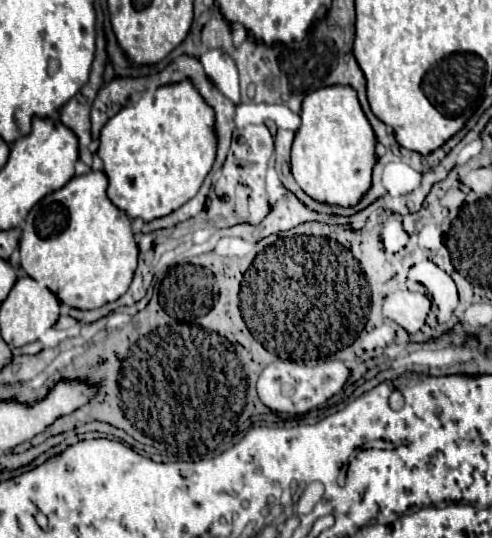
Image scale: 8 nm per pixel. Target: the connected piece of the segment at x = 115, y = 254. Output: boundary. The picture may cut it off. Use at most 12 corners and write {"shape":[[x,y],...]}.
{"shape":[[90,170],[30,210],[22,270],[62,304],[128,290],[132,220]]}

